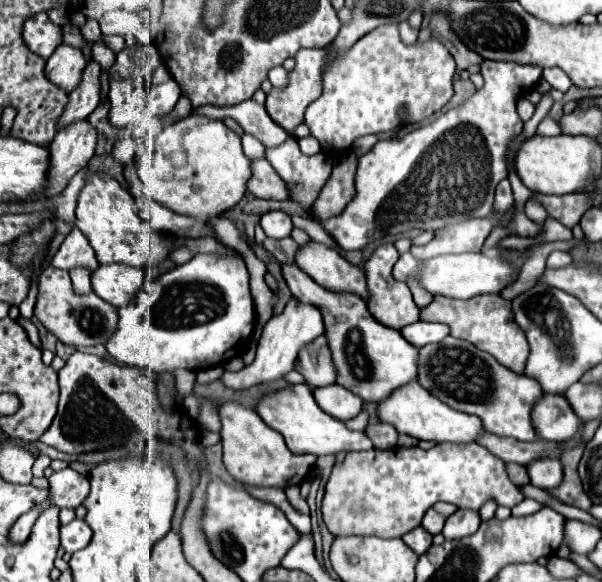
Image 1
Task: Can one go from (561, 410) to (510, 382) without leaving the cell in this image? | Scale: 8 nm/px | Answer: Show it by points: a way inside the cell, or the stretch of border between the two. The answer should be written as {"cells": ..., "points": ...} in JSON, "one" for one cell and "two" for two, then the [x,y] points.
{"cells":"two","points":[[539,439],[539,433],[536,432],[535,423],[532,420],[532,412],[535,409],[535,405],[543,399],[545,393]]}

